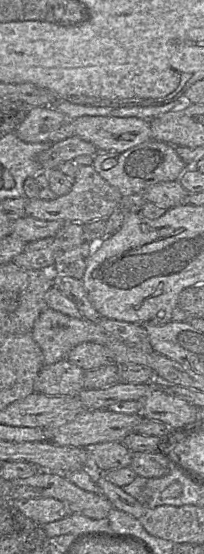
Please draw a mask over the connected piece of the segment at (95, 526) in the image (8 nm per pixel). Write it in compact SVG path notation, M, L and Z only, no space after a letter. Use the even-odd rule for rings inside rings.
M71 514L62 519L46 523L43 527L49 538L55 538L64 534L72 534L74 535L73 537L94 533L115 536L121 534L112 532L107 518L92 519L81 514Z

